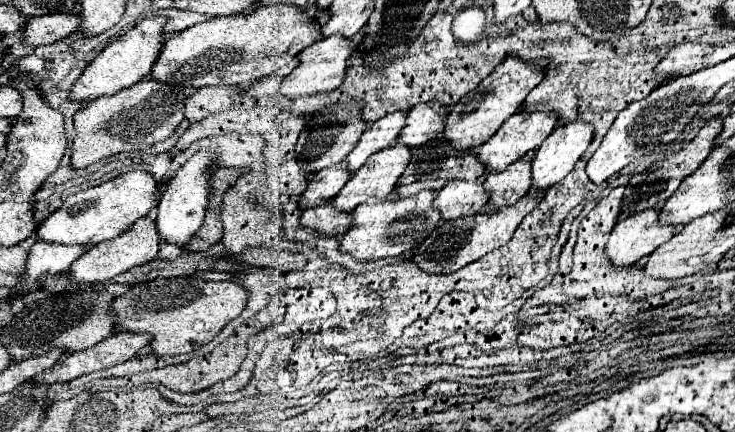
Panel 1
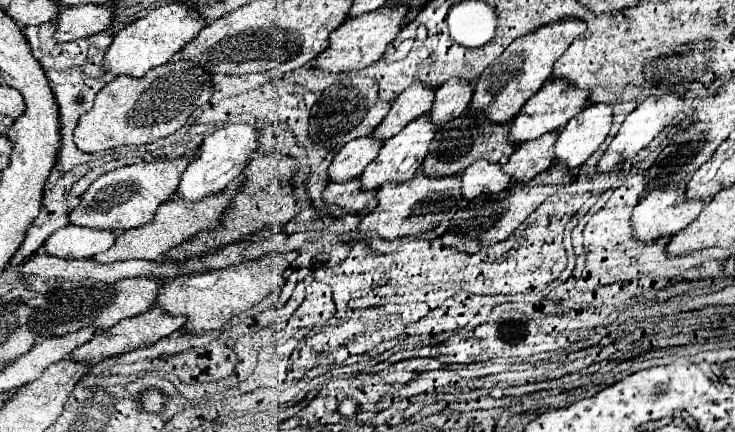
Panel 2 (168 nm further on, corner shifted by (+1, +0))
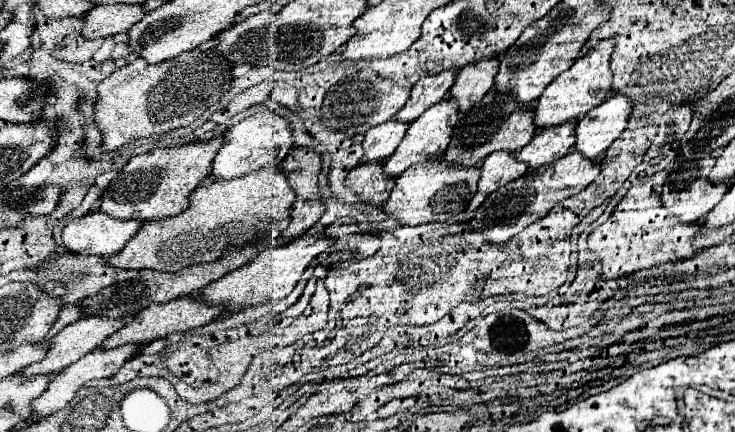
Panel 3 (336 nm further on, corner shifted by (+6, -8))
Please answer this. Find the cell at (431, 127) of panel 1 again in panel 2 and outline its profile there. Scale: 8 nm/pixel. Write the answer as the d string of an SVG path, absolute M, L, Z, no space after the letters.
M452 78L442 86L438 86L436 100L430 110L432 122L436 126L442 126L452 118L458 118L468 108L472 94L474 94L474 82L464 82L462 78Z

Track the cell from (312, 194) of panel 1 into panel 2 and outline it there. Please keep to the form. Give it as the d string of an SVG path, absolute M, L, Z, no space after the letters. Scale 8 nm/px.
M374 134L348 142L330 164L330 182L342 184L352 178L358 178L364 168L378 156L380 146L384 146L384 140L374 138Z

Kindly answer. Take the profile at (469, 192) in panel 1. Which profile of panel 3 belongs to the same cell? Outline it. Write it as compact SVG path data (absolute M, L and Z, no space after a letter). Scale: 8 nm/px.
M493 152L479 166L479 172L481 172L481 176L479 176L477 192L491 194L499 186L503 186L515 178L521 178L527 172L527 166L523 166L521 162L515 162L511 152Z

